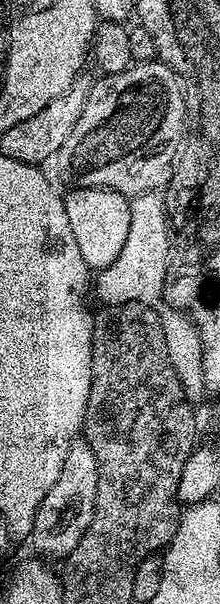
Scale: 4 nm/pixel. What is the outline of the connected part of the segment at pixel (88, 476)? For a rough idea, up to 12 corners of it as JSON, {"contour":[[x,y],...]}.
{"contour":[[71,444],[36,511],[43,558],[65,559],[94,518],[97,456]]}

